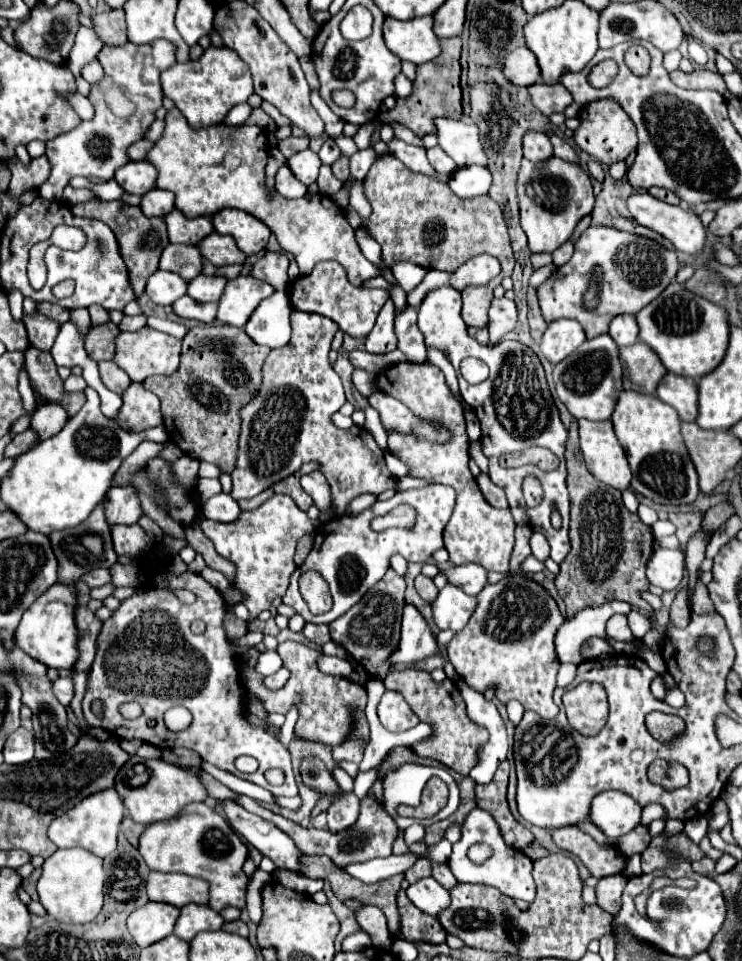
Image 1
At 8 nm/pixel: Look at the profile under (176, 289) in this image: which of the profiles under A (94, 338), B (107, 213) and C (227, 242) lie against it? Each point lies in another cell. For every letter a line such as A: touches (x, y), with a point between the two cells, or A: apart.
A: apart
B: touches (147, 279)
C: apart

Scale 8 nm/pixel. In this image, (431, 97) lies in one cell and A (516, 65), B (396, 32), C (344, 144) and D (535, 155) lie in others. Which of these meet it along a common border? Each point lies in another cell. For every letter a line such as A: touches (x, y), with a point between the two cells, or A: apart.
A: apart
B: touches (436, 57)
C: apart
D: apart

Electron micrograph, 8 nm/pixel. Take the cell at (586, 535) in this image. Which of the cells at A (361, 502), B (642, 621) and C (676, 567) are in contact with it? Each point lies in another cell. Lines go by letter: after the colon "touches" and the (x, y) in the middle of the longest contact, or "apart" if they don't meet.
A: apart
B: touches (639, 609)
C: touches (646, 567)

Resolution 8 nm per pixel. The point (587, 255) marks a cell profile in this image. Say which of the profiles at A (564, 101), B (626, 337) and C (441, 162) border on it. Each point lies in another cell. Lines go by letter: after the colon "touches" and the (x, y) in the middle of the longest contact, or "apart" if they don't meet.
A: apart
B: touches (616, 315)
C: apart

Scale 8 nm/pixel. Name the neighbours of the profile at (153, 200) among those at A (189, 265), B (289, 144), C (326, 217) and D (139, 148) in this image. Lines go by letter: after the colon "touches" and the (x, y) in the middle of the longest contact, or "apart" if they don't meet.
A: apart
B: apart
C: touches (169, 191)
D: apart

